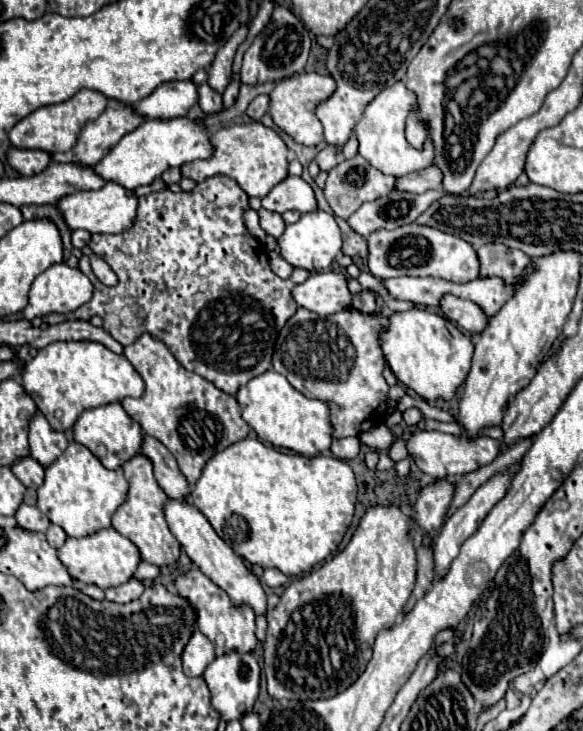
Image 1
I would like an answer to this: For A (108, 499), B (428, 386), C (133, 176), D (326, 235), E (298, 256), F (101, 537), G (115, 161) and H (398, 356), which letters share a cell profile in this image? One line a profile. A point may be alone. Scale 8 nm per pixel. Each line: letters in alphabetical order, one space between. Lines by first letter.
A
B H
C G
D E
F

